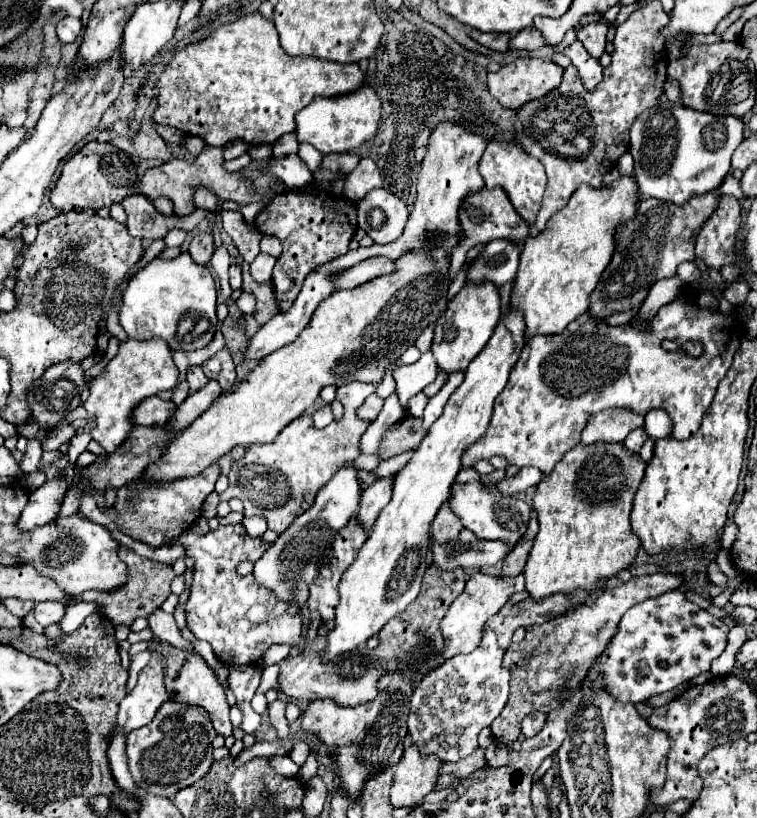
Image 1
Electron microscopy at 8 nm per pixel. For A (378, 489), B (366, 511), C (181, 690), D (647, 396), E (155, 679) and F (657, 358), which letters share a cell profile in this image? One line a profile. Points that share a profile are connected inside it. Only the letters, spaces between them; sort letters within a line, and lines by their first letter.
A B
C
D F
E

